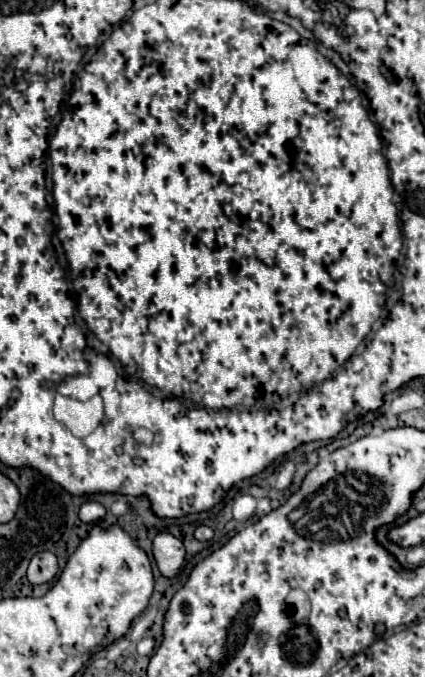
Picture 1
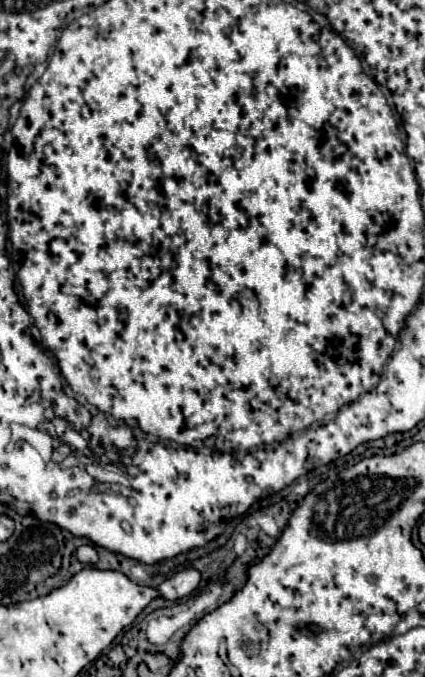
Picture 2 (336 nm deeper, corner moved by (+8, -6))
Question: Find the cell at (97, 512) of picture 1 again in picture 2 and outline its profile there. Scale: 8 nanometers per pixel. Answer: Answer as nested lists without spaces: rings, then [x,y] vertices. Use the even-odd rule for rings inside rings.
[[[83,544],[81,548],[77,548],[77,560],[83,562],[83,564],[91,564],[91,566],[95,566],[97,560],[99,560],[95,546],[93,546],[93,544]]]

